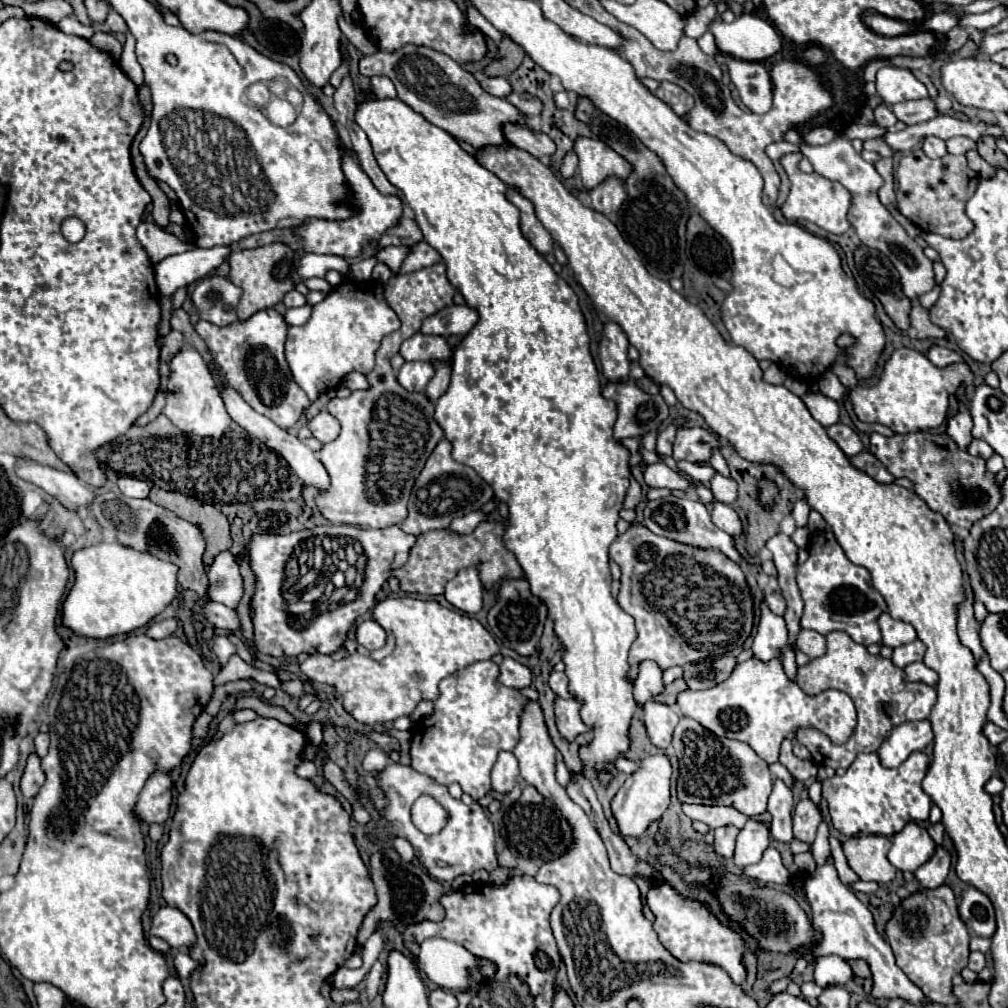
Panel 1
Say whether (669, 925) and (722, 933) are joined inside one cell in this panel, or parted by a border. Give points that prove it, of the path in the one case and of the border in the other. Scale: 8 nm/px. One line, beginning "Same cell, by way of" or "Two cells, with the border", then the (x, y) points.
Same cell, by way of (678, 922)

